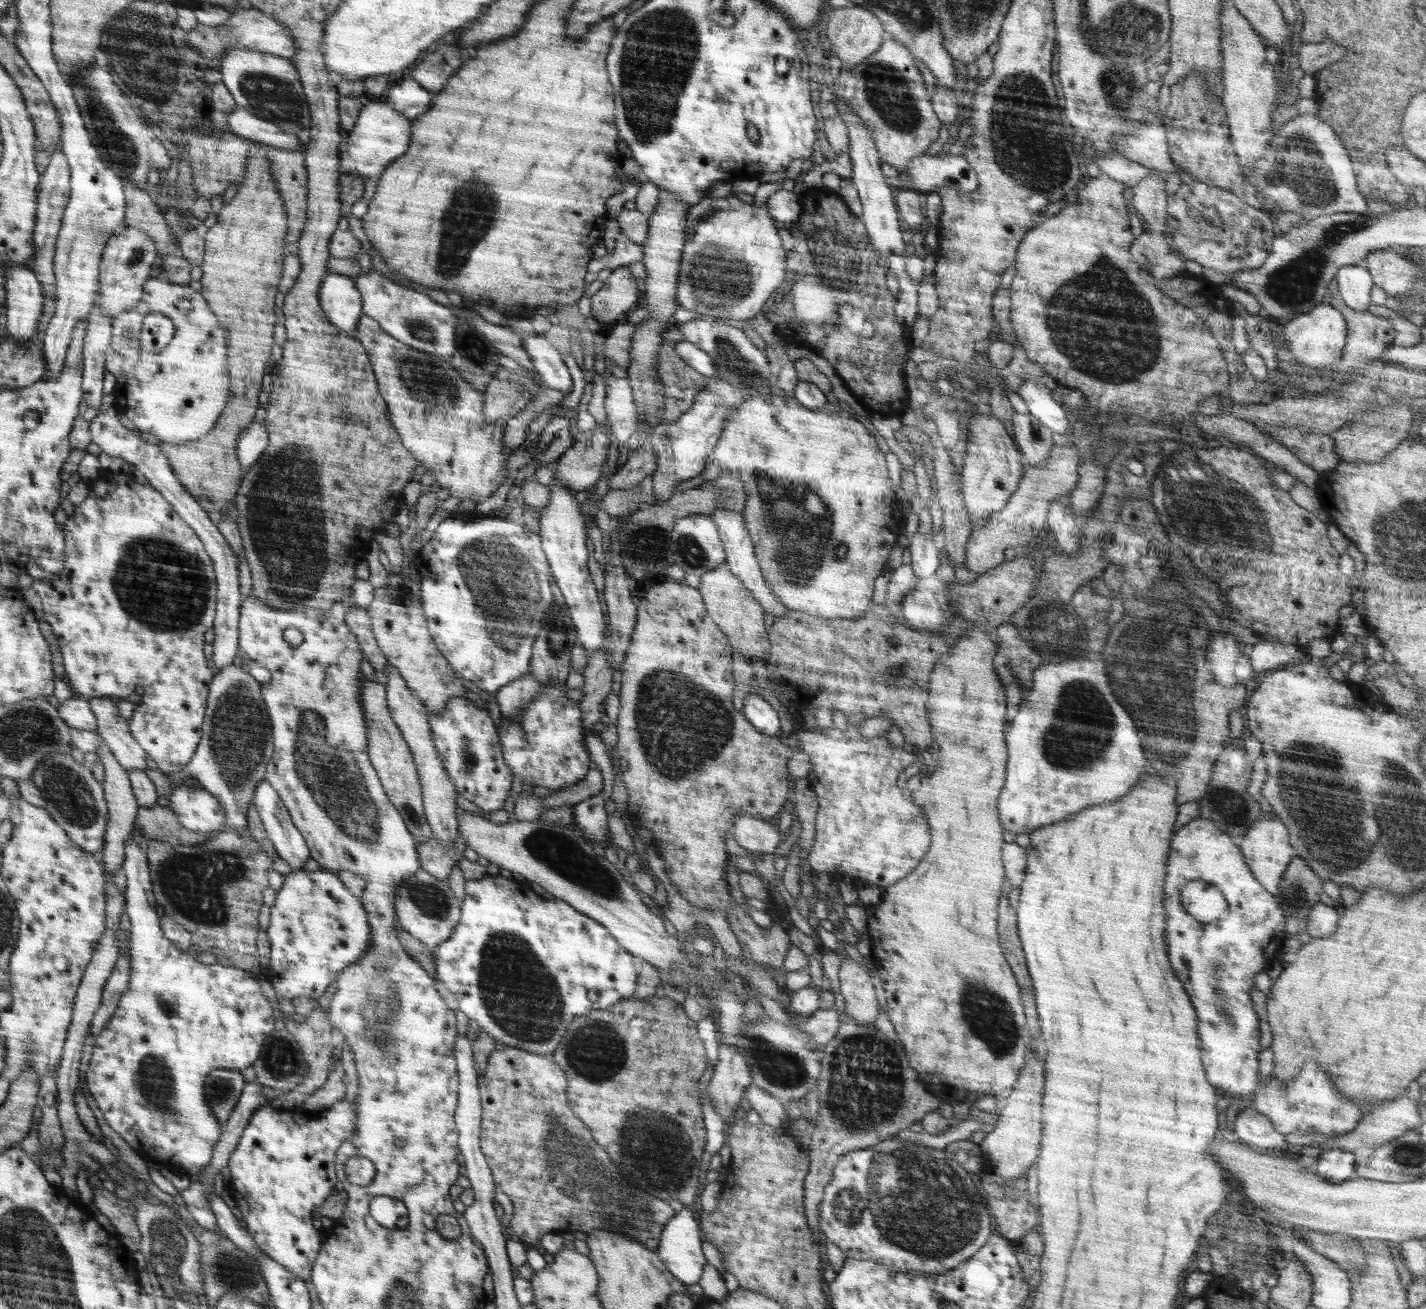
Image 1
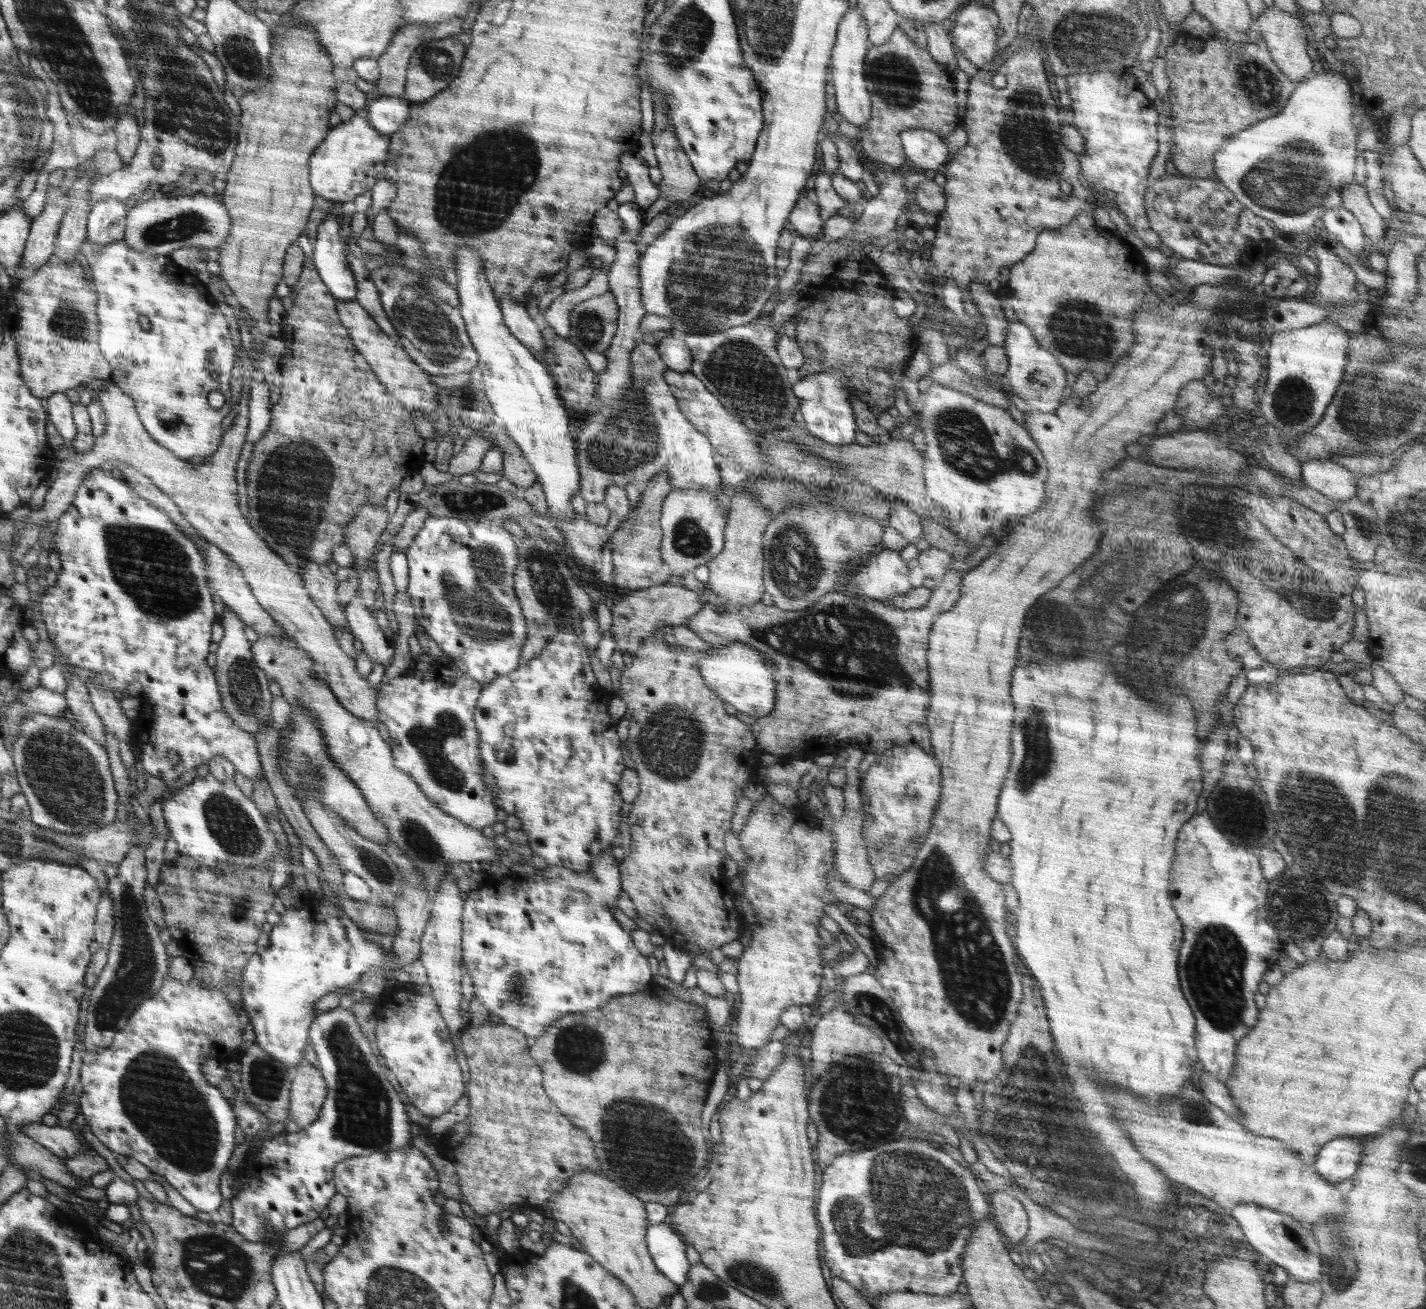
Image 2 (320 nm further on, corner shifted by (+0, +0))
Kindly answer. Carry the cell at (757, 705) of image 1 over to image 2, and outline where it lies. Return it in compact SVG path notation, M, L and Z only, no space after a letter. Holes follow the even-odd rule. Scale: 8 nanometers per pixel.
M731 643L730 646L714 648L706 655L695 654L694 658L703 666L706 683L724 703L756 718L766 716L774 709L778 677L776 668L770 660L766 660L766 657L758 656L758 652L752 650L752 647L747 644Z

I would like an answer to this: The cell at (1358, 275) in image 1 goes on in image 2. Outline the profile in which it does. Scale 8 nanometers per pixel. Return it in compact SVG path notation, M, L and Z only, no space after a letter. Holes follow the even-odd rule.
M1343 207L1334 208L1334 210L1328 210L1321 219L1324 221L1325 231L1336 236L1346 250L1350 250L1356 258L1359 258L1367 242L1354 214Z

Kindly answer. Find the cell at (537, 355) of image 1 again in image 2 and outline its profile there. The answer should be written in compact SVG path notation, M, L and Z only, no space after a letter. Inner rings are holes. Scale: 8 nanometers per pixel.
M502 296L500 301L502 301L504 320L507 320L507 327L511 329L511 332L524 344L528 344L532 350L546 354L548 348L546 340L543 339L543 333L534 323L523 303L512 300L508 296L506 298Z

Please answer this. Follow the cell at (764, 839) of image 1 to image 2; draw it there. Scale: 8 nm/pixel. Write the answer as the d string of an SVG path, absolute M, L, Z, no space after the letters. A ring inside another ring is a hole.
M834 868L827 874L827 885L829 891L837 898L842 907L862 908L866 911L874 911L877 898L874 898L868 891L858 890L848 883L845 883L840 873Z

